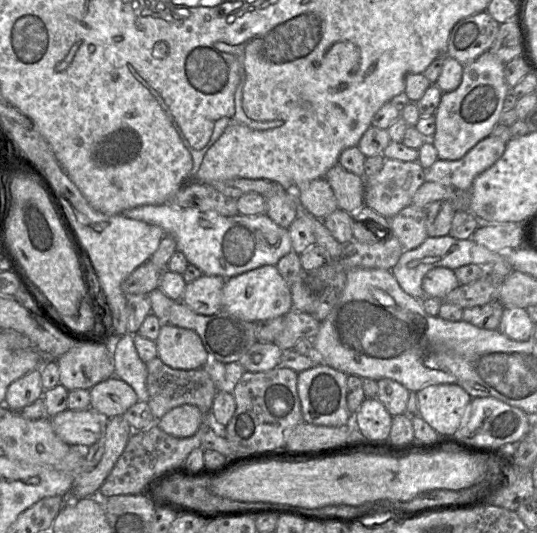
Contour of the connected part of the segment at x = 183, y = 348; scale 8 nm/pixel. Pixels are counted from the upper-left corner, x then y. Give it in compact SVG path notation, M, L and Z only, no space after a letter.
M163 323L155 343L157 357L173 369L199 369L210 358L201 338L191 329Z

